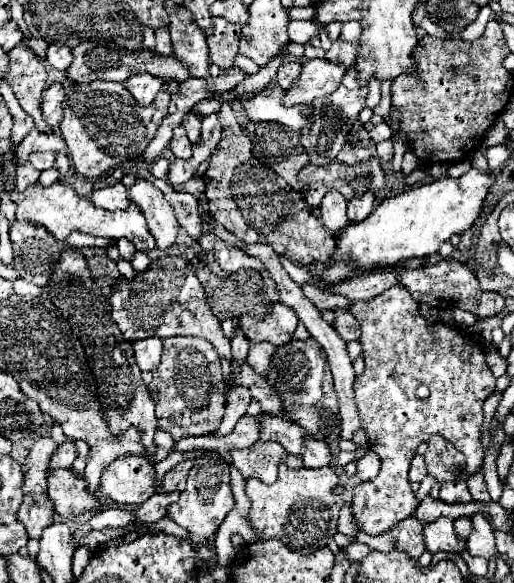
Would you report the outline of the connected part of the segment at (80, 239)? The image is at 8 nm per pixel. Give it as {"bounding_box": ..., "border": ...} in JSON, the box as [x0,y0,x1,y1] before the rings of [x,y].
{"bounding_box":[65,232,117,248],"border":[[[73,232],[65,242],[67,242],[67,244],[71,244],[71,246],[75,246],[75,248],[85,248],[85,246],[111,248],[111,246],[117,246],[117,240],[103,240],[103,238],[89,236],[89,234],[81,234],[81,232]]]}

